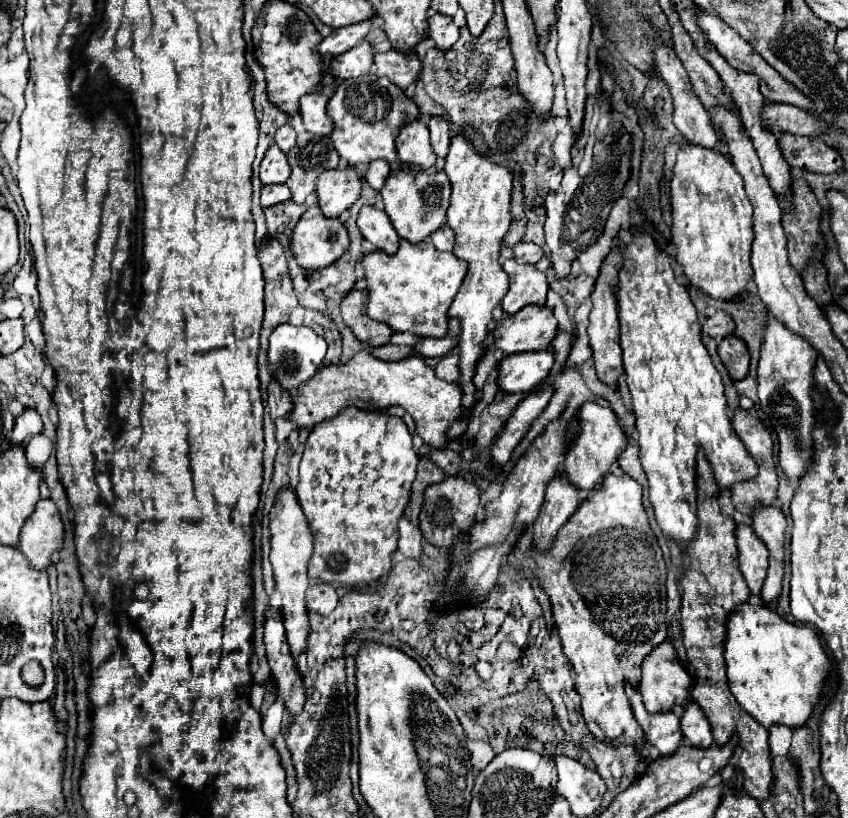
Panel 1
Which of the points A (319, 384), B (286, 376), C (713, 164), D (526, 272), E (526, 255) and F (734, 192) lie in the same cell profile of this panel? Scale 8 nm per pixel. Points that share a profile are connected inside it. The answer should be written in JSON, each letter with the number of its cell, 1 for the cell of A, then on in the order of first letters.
{"A":1,"B":2,"C":3,"D":4,"E":5,"F":3}

